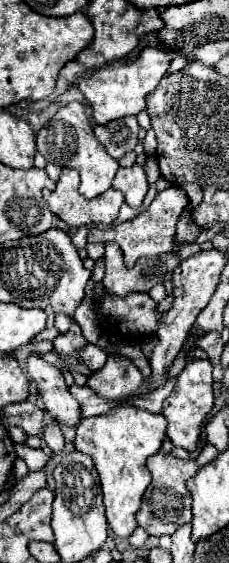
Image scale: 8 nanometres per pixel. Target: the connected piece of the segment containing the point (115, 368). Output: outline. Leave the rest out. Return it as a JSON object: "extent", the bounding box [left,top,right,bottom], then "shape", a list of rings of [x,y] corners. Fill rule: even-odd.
{"extent":[86,356,144,400],"shape":[[[108,356],[104,368],[96,370],[88,380],[86,386],[96,392],[104,400],[124,400],[138,396],[140,386],[144,384],[142,372],[134,366],[130,358]]]}

